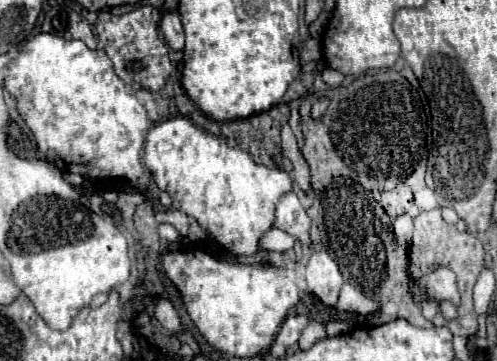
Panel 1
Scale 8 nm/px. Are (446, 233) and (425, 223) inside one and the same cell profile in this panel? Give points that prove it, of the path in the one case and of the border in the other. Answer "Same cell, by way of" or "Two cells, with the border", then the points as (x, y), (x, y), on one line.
Same cell, by way of (445, 233)

